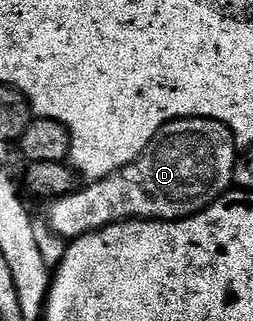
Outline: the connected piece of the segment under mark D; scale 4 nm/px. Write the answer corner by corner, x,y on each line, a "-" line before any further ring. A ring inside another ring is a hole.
178,119
172,123
166,123
161,130
153,137
153,141
143,150
142,153
129,165
125,165
121,170
115,171
109,177
104,179
96,179
86,184
87,188
76,189
70,195
63,199
54,200
50,204
51,207
47,211
47,219
51,222
51,227
60,235
64,241
79,239
83,235
87,235
90,231
99,231
102,227
107,227
110,223
126,223
129,219
187,219
191,215
201,213
210,205
216,203
220,195
226,195
232,186
231,178
235,172
235,160
237,158
237,148
233,133
221,121
213,121
212,119

